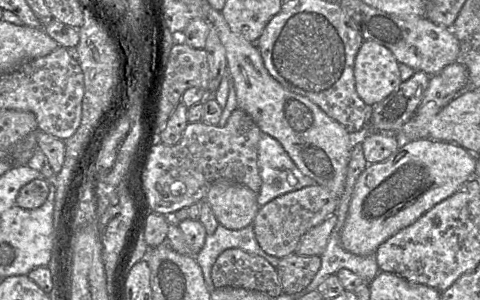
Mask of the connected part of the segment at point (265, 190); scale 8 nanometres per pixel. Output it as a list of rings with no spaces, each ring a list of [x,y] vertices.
[[[262,132],[258,143],[257,165],[262,180],[257,194],[259,207],[283,194],[316,184],[297,168],[276,139]]]

